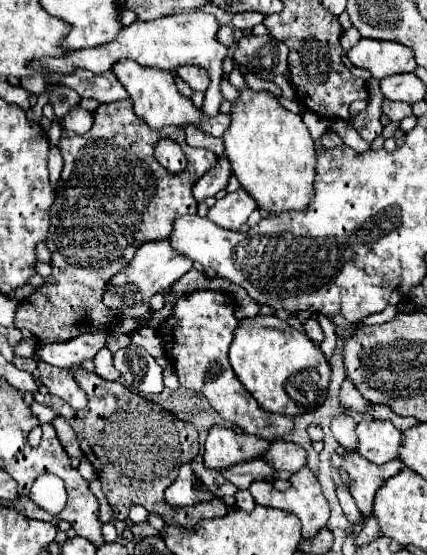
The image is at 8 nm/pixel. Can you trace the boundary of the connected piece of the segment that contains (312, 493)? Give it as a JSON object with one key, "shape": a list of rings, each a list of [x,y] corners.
{"shape":[[[308,467],[300,469],[298,473],[294,473],[290,483],[292,483],[292,487],[288,491],[278,491],[268,481],[254,481],[250,485],[250,493],[252,493],[252,497],[256,499],[258,505],[294,513],[300,519],[300,523],[302,523],[302,539],[312,539],[322,527],[326,527],[326,521],[328,521],[328,515],[330,515],[328,501],[326,501],[326,497],[320,491],[320,483],[316,481],[316,475]]]}

